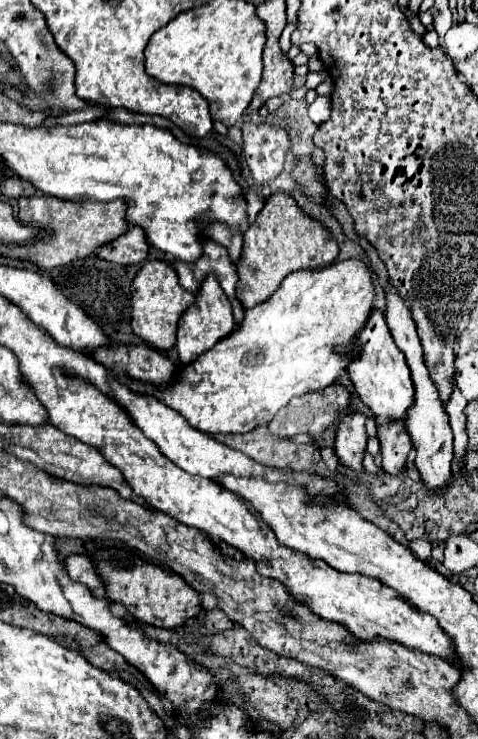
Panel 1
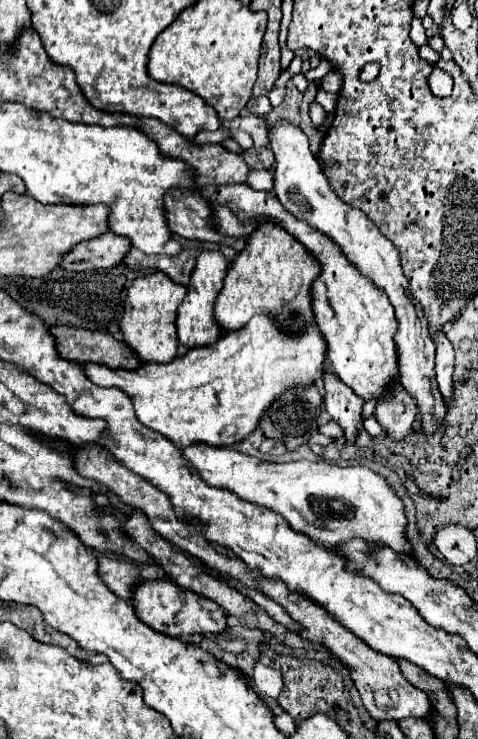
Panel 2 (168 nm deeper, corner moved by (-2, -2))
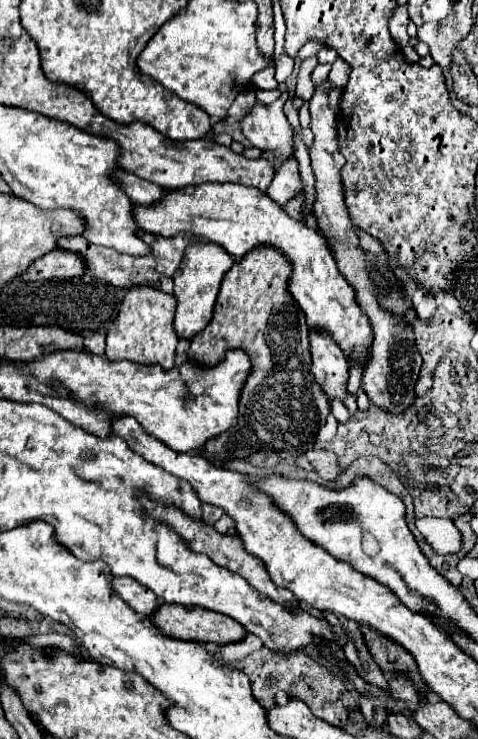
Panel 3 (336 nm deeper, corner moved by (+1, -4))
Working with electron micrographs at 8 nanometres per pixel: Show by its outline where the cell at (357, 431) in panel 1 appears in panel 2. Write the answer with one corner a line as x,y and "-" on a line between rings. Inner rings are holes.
325,368
323,384
325,384
325,410
345,430
345,440
355,442
357,430
363,426
361,406
365,400
359,398
349,386
345,386
331,368

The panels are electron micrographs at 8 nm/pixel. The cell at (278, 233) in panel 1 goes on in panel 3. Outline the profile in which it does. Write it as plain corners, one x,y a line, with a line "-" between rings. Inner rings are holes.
258,246
252,248
246,258
240,258
224,276
220,294
216,298
214,316
210,324
198,332
190,340
188,356
204,366
214,366
224,358
224,350
230,348
244,348
250,352
254,370
244,386
240,398
240,416
238,426
214,438
214,442
206,442
204,452
210,462
216,466
226,466
232,458
248,458
254,452
276,452
280,460
292,462
300,454
312,450
320,428
326,424
330,404
318,384
314,382
312,374
312,358
310,358
310,330
306,324
306,316
300,306
294,304
294,298
288,292
288,280
292,274
292,264
284,254
278,254
274,246

